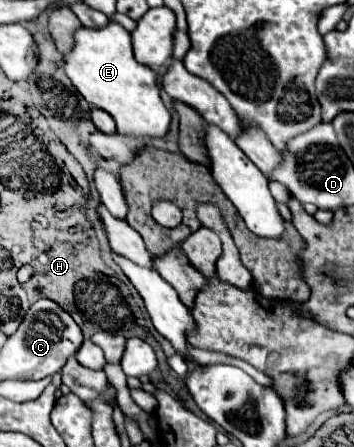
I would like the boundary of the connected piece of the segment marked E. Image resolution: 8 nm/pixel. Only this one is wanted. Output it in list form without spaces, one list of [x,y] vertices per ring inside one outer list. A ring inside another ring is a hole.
[[[109,21],[101,29],[89,29],[89,27],[79,27],[73,33],[73,49],[63,57],[65,73],[79,91],[79,95],[93,107],[105,109],[117,123],[117,131],[125,135],[139,135],[139,137],[165,137],[169,123],[171,123],[171,113],[165,109],[161,97],[159,97],[159,87],[157,87],[157,73],[141,63],[135,61],[133,51],[131,51],[131,35],[125,31],[123,25]]]

